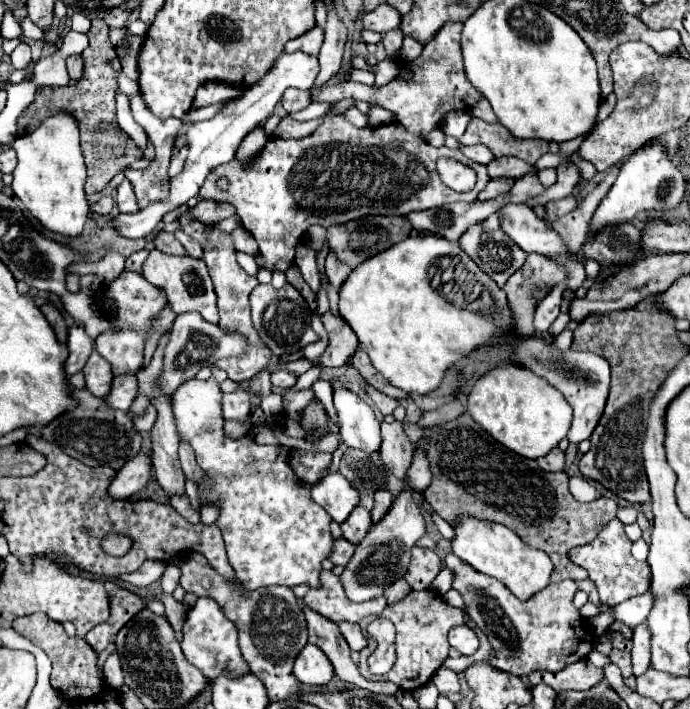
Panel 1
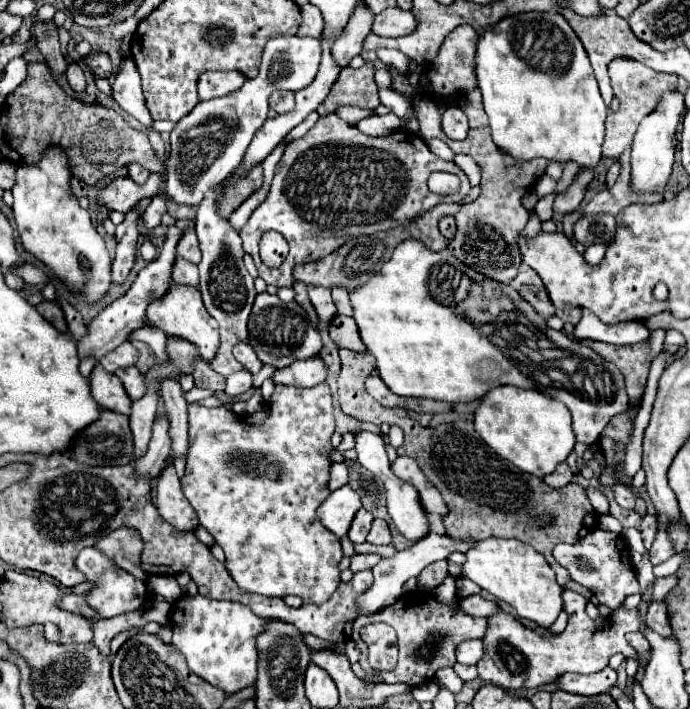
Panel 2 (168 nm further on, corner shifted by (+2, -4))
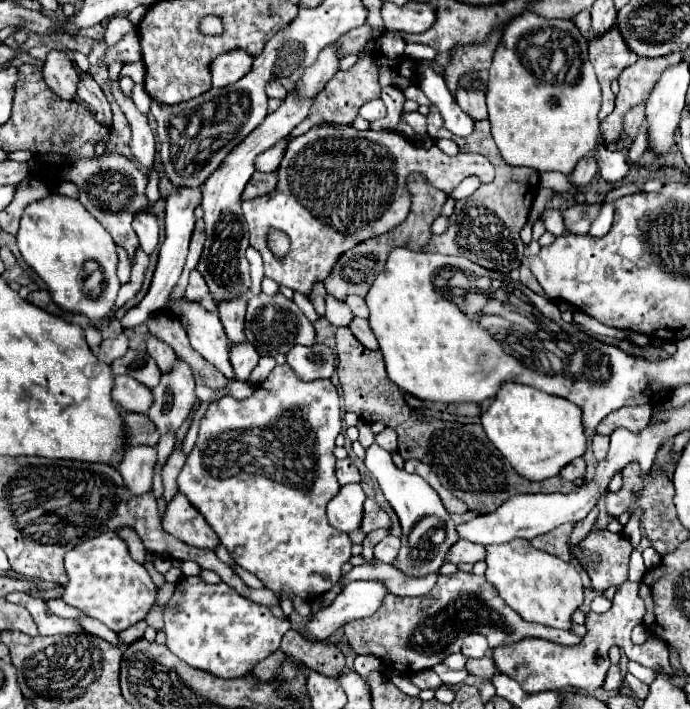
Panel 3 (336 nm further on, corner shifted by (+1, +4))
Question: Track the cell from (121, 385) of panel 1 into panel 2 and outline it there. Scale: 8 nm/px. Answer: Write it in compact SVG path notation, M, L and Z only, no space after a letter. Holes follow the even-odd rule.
M136 366L120 368L114 374L122 380L122 384L132 400L138 400L140 396L144 396L144 374Z

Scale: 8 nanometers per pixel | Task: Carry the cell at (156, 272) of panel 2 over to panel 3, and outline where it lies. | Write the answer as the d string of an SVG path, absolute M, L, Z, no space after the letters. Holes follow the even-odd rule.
M177 188L177 192L173 192L173 196L169 196L167 212L165 212L165 240L159 248L159 260L157 260L157 268L153 272L151 286L149 286L145 298L137 306L133 306L131 310L125 312L125 316L121 318L123 328L135 328L135 326L143 324L147 320L147 316L151 316L153 312L159 312L163 306L167 306L169 294L171 294L173 286L177 284L177 280L183 272L189 238L191 238L191 232L193 232L193 226L195 226L193 210L199 202L201 202L201 188Z

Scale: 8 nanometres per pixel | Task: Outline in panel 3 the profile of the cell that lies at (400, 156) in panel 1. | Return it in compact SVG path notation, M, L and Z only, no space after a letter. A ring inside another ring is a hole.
M317 124L293 138L277 170L277 188L267 196L243 202L251 246L263 256L265 276L309 296L311 286L327 278L345 250L389 232L407 218L411 208L407 178L413 172L425 176L429 184L445 194L451 194L471 174L477 174L483 182L495 176L493 164L481 154L451 158L437 146L419 148L411 138L393 130L361 132L345 124ZM269 228L279 228L291 238L291 250L281 260L267 246Z

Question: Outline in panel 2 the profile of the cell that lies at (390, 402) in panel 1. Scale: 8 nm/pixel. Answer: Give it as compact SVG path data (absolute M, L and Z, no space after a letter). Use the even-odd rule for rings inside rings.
M340 348L340 360L342 360L342 372L338 378L338 394L340 394L340 408L344 410L344 414L364 420L364 422L374 422L378 424L390 424L390 426L398 426L404 432L404 444L398 448L398 456L410 456L418 462L420 470L428 476L428 480L440 490L442 498L446 500L450 514L444 516L444 526L446 526L446 534L454 536L454 538L490 538L490 536L498 536L498 538L516 538L524 544L530 544L536 552L540 552L548 564L556 570L556 578L558 582L564 586L570 580L570 574L566 568L562 568L554 556L552 556L552 548L560 542L574 544L576 540L580 540L591 532L593 528L587 528L584 524L585 517L590 513L595 513L587 495L586 490L574 482L570 482L564 488L550 488L548 484L544 484L542 478L536 478L532 474L520 472L514 464L510 464L508 460L500 458L498 454L492 452L492 448L488 444L484 444L484 440L478 436L478 432L474 430L474 424L468 420L456 420L452 424L440 424L436 428L424 428L420 426L416 420L412 420L408 416L406 410L402 408L384 408L382 404L378 404L364 388L364 380L374 372L376 368L376 358L372 354L360 354L360 352L352 352L346 348ZM538 514L554 514L556 522L544 528L538 528L532 524L532 518Z

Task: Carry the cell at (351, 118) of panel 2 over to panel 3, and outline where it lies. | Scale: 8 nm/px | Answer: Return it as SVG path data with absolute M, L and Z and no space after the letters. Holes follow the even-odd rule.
M371 100L371 102L365 102L359 110L359 116L363 116L365 120L377 120L377 118L383 118L387 114L387 108L381 100Z

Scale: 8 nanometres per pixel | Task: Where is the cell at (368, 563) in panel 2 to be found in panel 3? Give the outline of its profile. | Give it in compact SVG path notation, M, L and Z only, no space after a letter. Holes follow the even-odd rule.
M391 534L373 548L375 558L381 562L387 562L387 564L391 564L397 558L397 552L399 552L399 538L395 538Z

